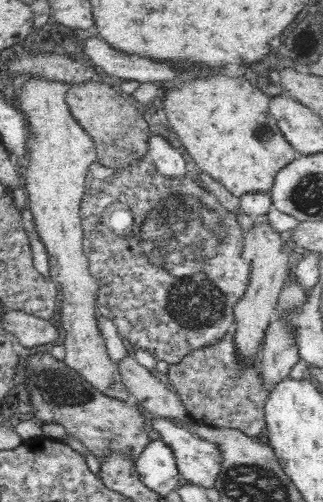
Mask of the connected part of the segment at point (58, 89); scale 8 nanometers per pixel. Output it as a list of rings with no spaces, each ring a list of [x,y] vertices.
[[[31,80],[22,86],[22,92],[19,93],[22,116],[28,128],[26,141],[30,150],[25,184],[28,192],[27,205],[49,251],[49,279],[60,284],[62,291],[61,322],[64,338],[69,340],[64,342],[64,363],[99,392],[126,400],[131,398],[131,394],[123,384],[117,363],[108,355],[103,337],[95,325],[93,292],[97,290],[97,281],[87,271],[87,259],[81,247],[83,237],[79,200],[83,196],[88,166],[96,160],[96,156],[91,137],[71,117],[65,103],[68,87],[63,83]]]

